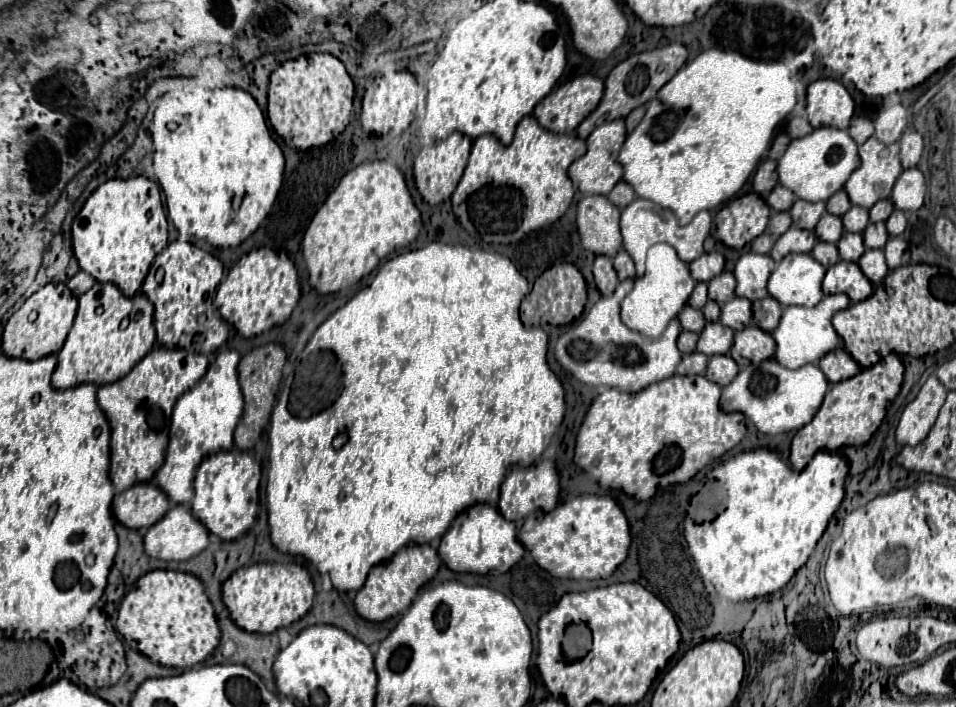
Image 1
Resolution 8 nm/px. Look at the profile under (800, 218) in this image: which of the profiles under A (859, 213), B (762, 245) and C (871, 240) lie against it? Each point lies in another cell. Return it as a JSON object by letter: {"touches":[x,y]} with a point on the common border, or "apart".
{"A":"apart","B":"apart","C":"apart"}

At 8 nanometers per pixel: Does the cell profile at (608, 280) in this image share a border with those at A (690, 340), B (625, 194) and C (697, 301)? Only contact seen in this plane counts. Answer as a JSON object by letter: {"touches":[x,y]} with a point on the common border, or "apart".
{"A":"apart","B":"apart","C":"apart"}

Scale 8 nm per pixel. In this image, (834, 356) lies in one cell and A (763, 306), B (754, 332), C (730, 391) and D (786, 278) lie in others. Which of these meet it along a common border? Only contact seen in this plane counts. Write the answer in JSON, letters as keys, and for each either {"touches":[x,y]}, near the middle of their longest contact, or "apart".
{"A":"apart","B":"apart","C":{"touches":[823,374]},"D":"apart"}

